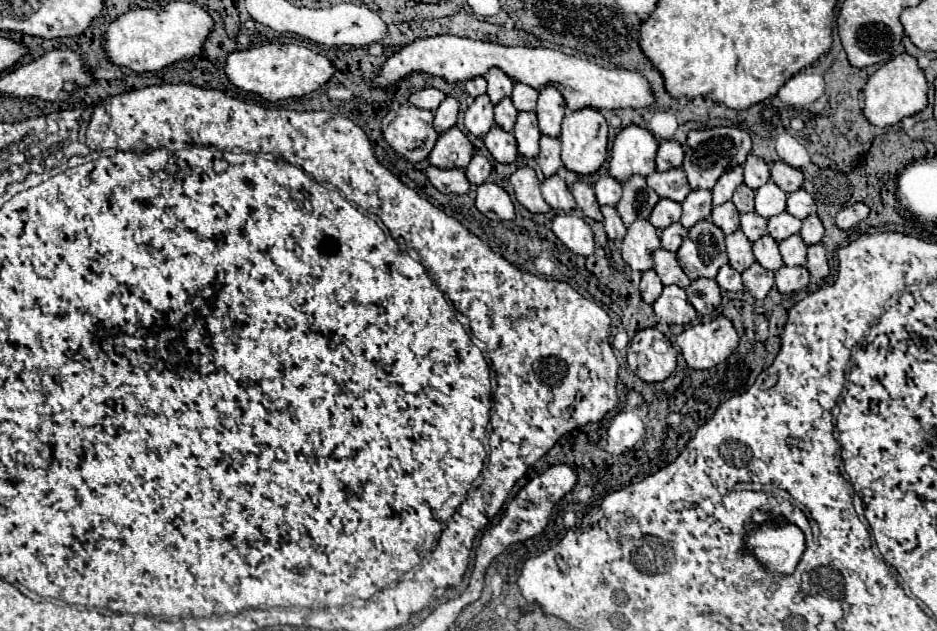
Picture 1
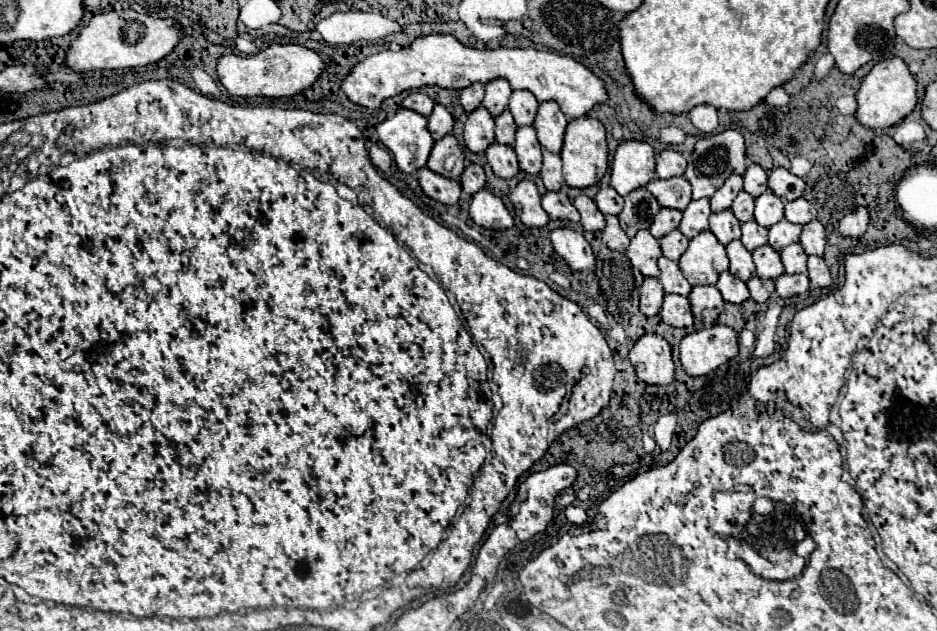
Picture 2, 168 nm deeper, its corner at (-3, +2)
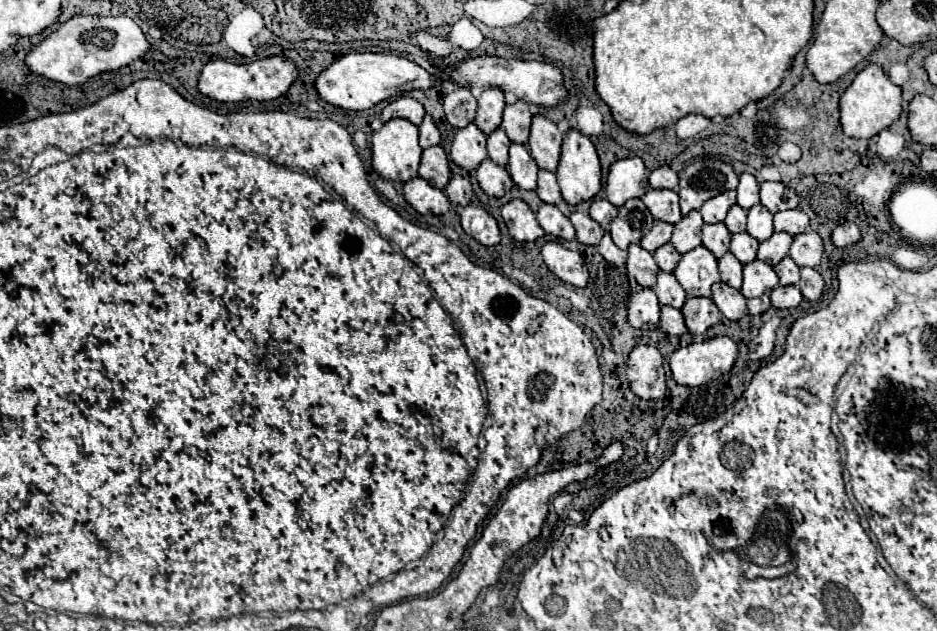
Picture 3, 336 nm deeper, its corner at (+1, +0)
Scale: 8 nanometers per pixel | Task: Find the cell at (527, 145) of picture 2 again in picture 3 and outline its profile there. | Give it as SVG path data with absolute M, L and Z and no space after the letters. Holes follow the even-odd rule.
M511 143L509 147L509 163L507 171L511 173L511 179L523 187L523 189L535 189L537 187L537 163L531 157L527 145L523 143Z

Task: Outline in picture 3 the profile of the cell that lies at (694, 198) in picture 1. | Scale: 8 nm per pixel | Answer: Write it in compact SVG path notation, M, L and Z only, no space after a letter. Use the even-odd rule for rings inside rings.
M691 211L685 215L679 223L675 223L675 231L671 237L671 243L679 253L687 253L695 247L701 245L701 227L703 227L703 217L699 211Z

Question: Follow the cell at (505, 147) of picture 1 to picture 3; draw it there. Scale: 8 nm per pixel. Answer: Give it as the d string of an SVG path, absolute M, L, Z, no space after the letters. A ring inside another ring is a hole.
M485 159L479 165L477 179L479 179L481 189L489 197L501 197L501 195L505 195L513 187L513 179L511 179L509 171L503 165L499 165L499 163L491 161L491 159Z

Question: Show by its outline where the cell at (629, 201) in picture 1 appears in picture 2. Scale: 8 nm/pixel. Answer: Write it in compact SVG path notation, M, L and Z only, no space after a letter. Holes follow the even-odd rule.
M635 189L625 197L625 207L623 211L617 215L619 223L623 227L623 231L627 233L627 237L633 237L639 229L649 229L655 215L659 213L659 203L657 199L645 189Z

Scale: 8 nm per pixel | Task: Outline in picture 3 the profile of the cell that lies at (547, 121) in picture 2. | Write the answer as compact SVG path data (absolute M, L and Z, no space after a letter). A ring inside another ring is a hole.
M541 113L533 115L527 145L541 169L549 169L549 171L557 169L559 155L561 155L561 139L563 139L563 133L557 129L553 121L543 117Z

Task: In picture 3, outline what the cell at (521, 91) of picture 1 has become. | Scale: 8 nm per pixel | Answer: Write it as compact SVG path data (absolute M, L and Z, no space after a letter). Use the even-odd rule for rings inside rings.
M517 101L517 103L505 107L501 127L505 129L505 133L507 133L507 137L511 141L515 141L515 143L527 143L531 119L533 119L533 113L531 113L529 103Z

